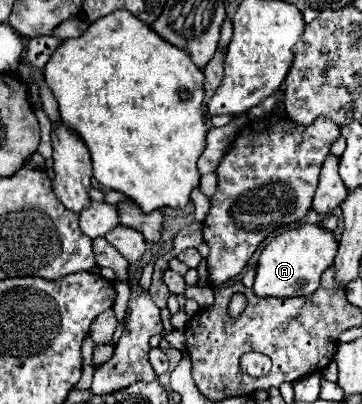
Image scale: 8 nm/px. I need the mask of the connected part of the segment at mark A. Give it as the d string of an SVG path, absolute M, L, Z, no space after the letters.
M302 224L294 230L288 230L276 236L260 254L256 266L254 294L258 298L290 298L290 296L310 296L320 286L320 274L332 266L332 258L336 256L338 242L332 232L316 224Z

